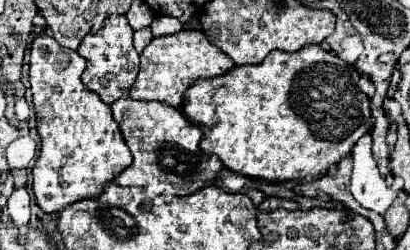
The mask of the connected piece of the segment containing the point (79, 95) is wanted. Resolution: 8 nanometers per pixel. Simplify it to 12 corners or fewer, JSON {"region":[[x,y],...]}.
{"region":[[34,38],[42,142],[32,168],[48,214],[96,198],[132,162],[86,58]]}

